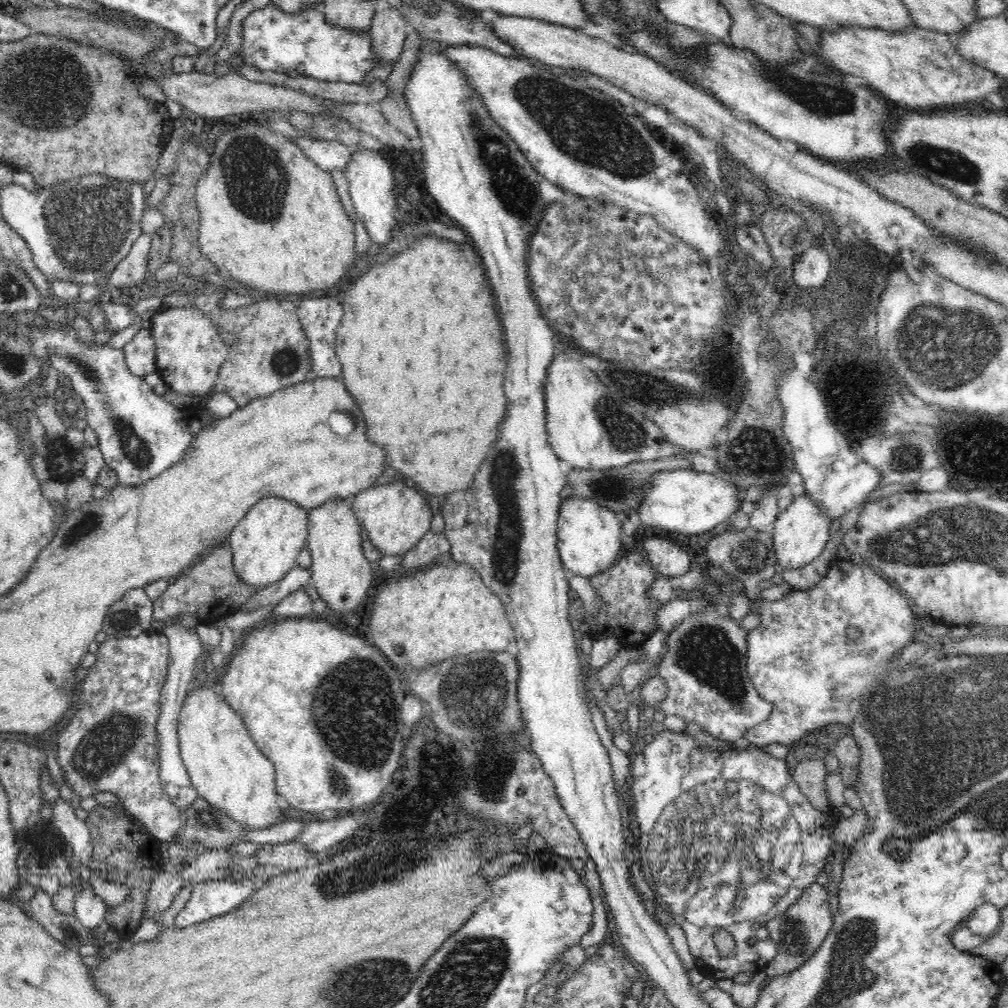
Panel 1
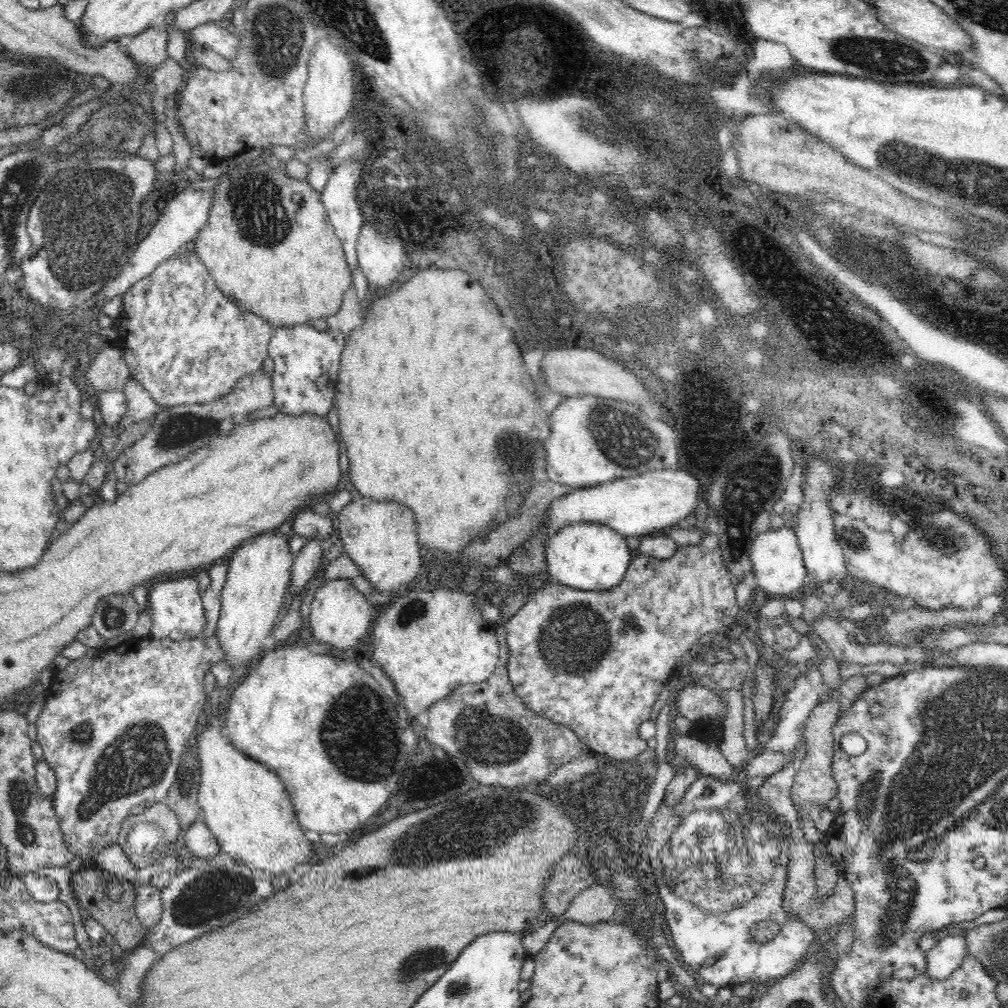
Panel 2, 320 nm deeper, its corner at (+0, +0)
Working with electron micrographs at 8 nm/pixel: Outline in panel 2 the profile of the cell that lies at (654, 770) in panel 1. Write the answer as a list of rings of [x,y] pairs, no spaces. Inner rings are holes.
[[[701,774],[687,788],[680,804],[670,807],[662,803],[656,810],[644,846],[656,877],[659,897],[664,903],[664,918],[681,960],[698,981],[718,988],[733,989],[736,984],[744,982],[755,985],[775,982],[800,965],[801,957],[814,940],[812,929],[806,928],[797,918],[784,914],[782,904],[789,862],[788,849],[780,842],[780,835],[785,830],[784,823],[761,813],[751,803],[750,793],[755,796],[755,792],[741,778],[719,780]],[[733,814],[740,816],[736,818]],[[759,920],[778,923],[779,933],[768,942],[754,941],[750,928]],[[708,958],[716,958],[716,962],[706,964]]]

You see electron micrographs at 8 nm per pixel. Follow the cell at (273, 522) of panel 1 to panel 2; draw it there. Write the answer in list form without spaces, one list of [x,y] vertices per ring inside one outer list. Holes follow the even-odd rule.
[[[277,532],[263,533],[246,540],[228,565],[227,580],[221,596],[221,609],[217,622],[217,636],[224,662],[233,672],[243,675],[246,664],[268,648],[274,622],[282,616],[284,602],[291,582],[290,539]]]

